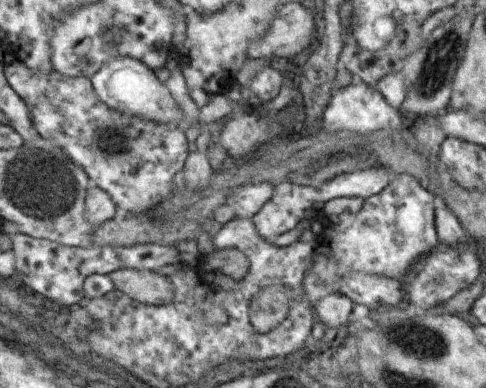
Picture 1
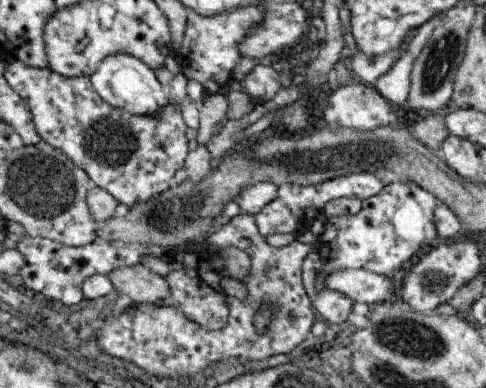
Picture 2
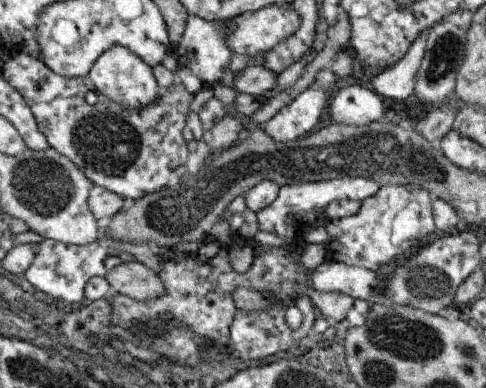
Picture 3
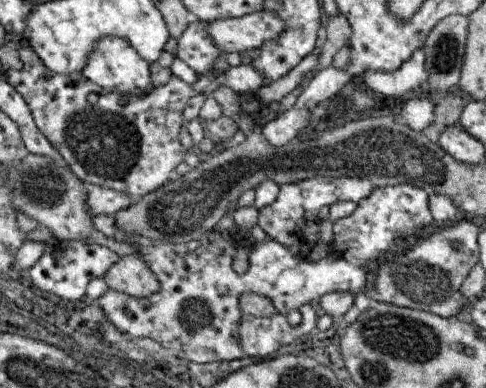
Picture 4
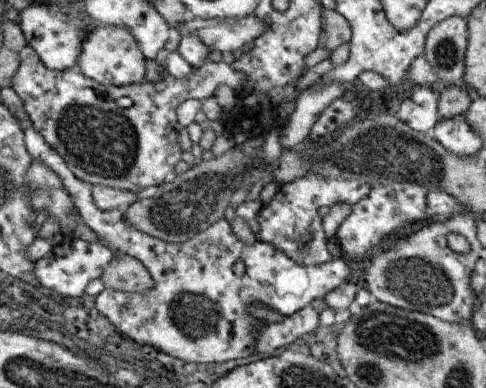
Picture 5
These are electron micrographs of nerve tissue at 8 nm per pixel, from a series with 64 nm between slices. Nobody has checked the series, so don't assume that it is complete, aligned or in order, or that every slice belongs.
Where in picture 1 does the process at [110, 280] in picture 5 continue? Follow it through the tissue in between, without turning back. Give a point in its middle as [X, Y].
[148, 288]

